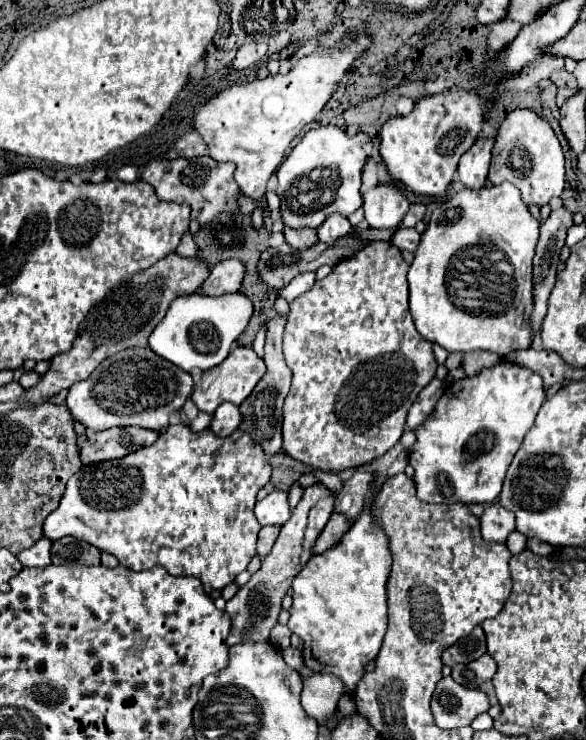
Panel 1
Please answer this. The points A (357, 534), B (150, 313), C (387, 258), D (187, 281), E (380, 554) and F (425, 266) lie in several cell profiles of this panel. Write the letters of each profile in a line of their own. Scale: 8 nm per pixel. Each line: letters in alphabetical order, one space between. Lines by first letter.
A E
B D
C
F

